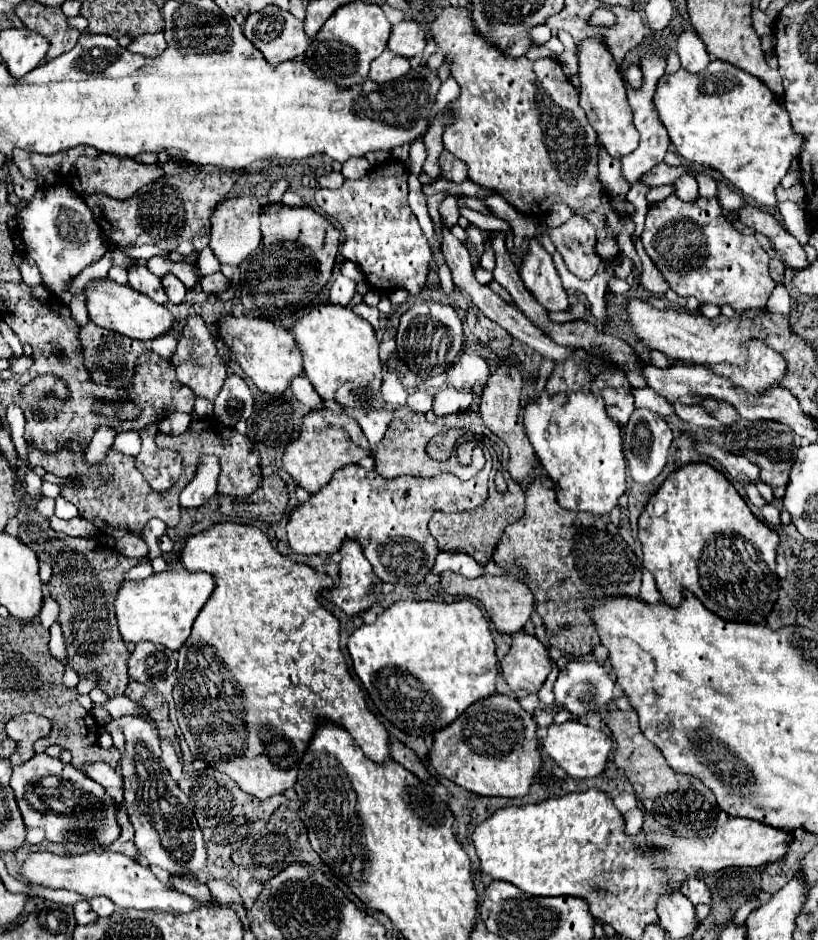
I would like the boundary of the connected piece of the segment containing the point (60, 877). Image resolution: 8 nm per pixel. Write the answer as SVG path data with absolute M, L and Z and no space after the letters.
M96 849L96 851L82 853L82 855L72 855L72 857L56 855L56 853L50 853L50 851L34 851L20 865L20 875L26 881L34 883L34 885L42 885L42 887L50 887L50 889L74 891L74 893L82 895L84 899L104 895L110 901L114 901L116 907L162 909L162 911L168 911L168 913L174 913L174 915L190 913L190 911L198 909L198 907L202 907L192 897L164 885L150 871L150 867L144 867L138 861L134 861L134 859L130 859L130 857L122 855L122 853L114 853L110 849Z

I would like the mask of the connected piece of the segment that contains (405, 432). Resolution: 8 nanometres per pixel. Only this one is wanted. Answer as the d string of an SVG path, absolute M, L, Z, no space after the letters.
M460 411L458 413L449 414L446 415L446 417L438 417L434 423L430 423L424 413L416 413L416 419L414 419L414 415L412 415L412 419L408 419L408 417L396 419L396 421L388 427L384 439L376 445L376 451L374 451L376 467L374 467L374 471L378 471L378 473L380 473L382 477L386 477L386 479L398 477L398 475L418 475L418 477L432 477L432 475L436 475L440 463L434 461L434 459L430 459L430 457L426 455L424 447L426 447L426 443L428 443L434 435L444 433L444 431L447 431L450 427L453 428L454 421L455 428L470 428L476 414L469 413L468 411Z

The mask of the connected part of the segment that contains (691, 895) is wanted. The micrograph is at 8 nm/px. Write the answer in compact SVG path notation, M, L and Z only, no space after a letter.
M688 877L688 879L682 883L680 891L682 891L694 905L696 905L696 903L706 903L706 905L710 905L710 891L708 891L706 883L704 883L702 879L698 879L698 877Z

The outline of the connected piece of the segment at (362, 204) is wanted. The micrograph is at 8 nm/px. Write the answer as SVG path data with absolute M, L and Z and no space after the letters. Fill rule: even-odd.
M404 163L372 167L362 179L346 179L340 189L318 189L316 205L340 223L346 233L342 255L364 271L366 281L380 291L406 289L418 293L428 275L432 251L408 205L408 169ZM382 171L382 175L380 175Z

